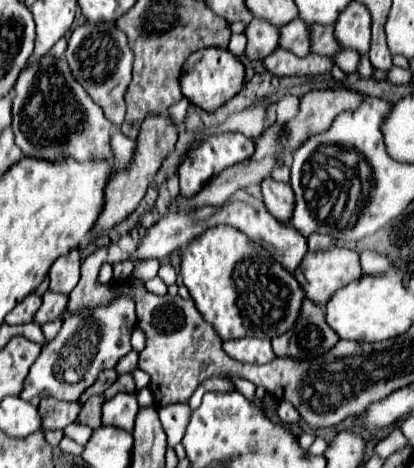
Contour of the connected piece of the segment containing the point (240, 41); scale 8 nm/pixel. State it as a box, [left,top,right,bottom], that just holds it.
[229,33,247,57]

